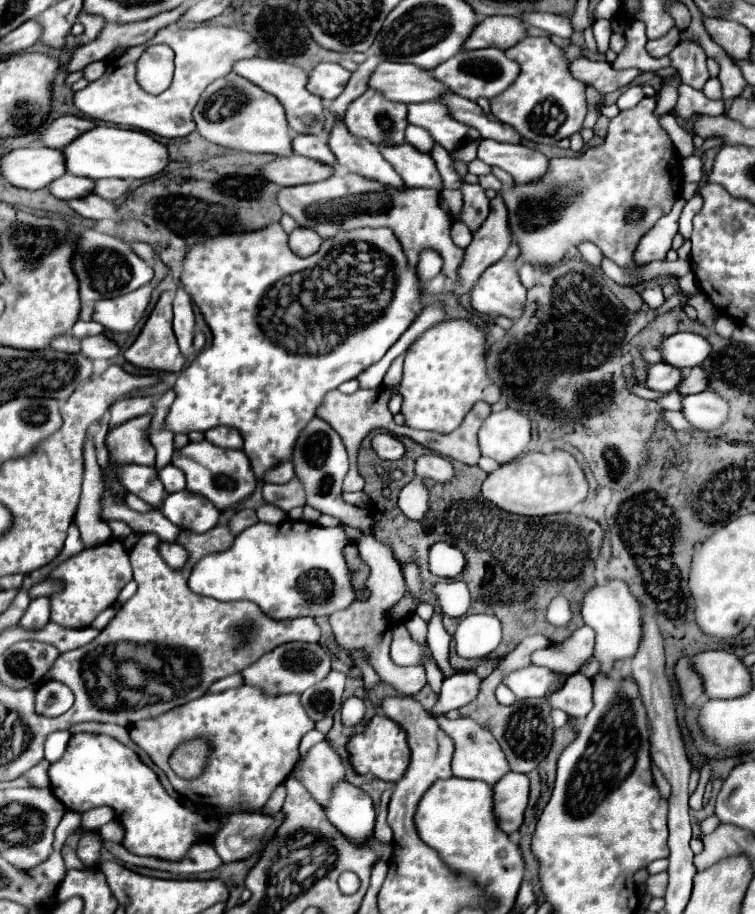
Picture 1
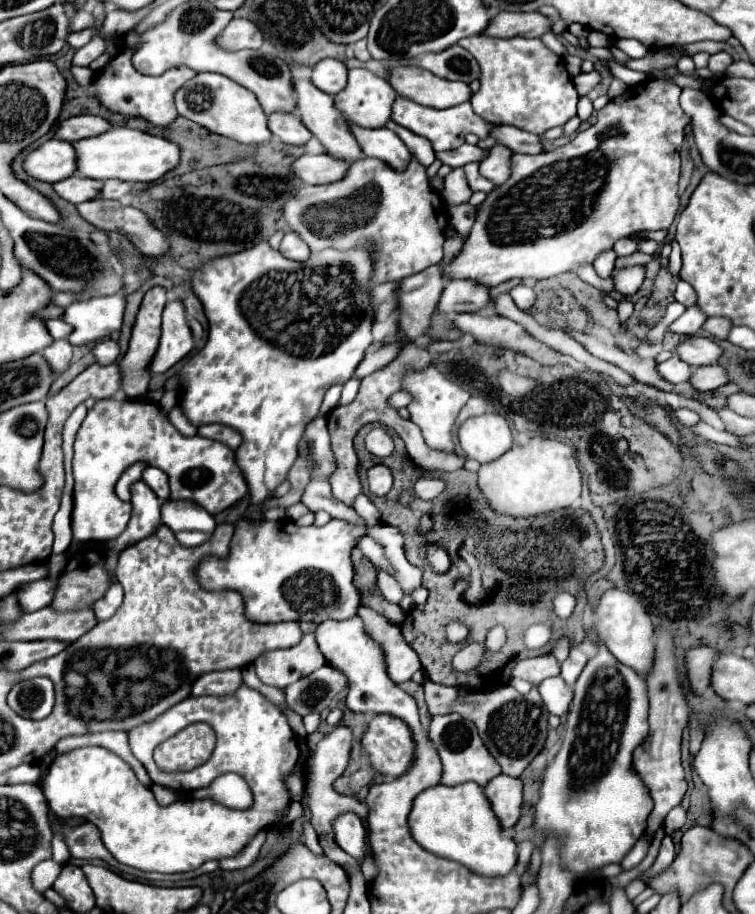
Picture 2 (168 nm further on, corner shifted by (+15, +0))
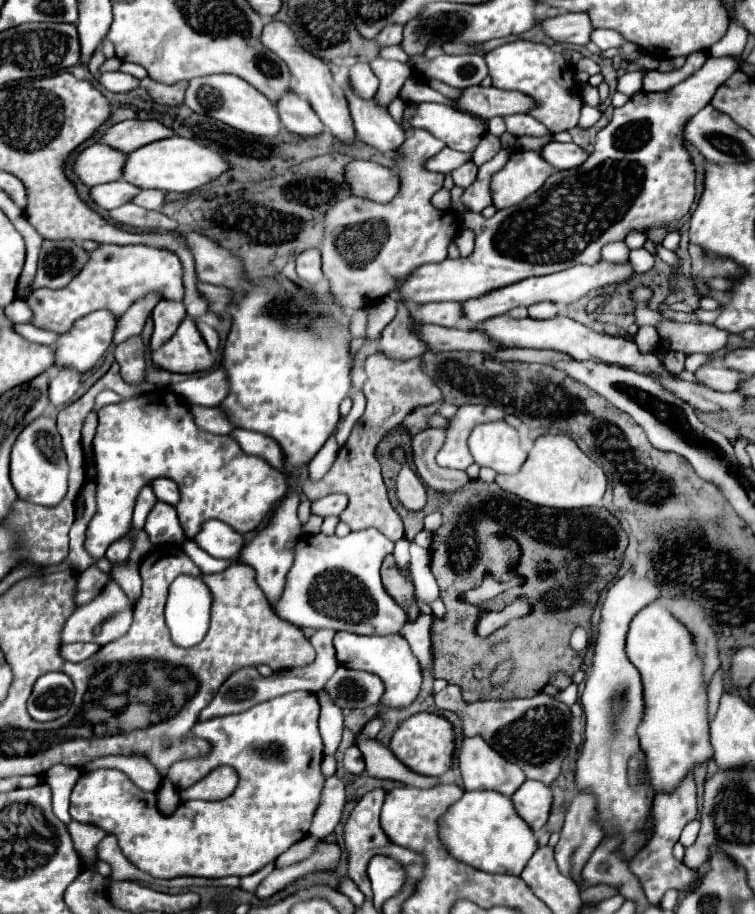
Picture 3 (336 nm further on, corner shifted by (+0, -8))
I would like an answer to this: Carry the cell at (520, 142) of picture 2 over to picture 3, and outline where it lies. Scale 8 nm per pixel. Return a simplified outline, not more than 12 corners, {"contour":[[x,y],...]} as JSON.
{"contour":[[546,143],[538,153],[556,169],[588,157],[574,143]]}

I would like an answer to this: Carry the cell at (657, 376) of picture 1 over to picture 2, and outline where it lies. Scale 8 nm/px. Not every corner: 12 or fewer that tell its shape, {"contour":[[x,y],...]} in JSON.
{"contour":[[679,357],[657,369],[671,383],[689,381],[693,367]]}

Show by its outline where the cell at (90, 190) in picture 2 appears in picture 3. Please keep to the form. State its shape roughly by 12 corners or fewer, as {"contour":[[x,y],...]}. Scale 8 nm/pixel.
{"contour":[[124,181],[90,189],[92,201],[102,209],[128,203],[140,189]]}

